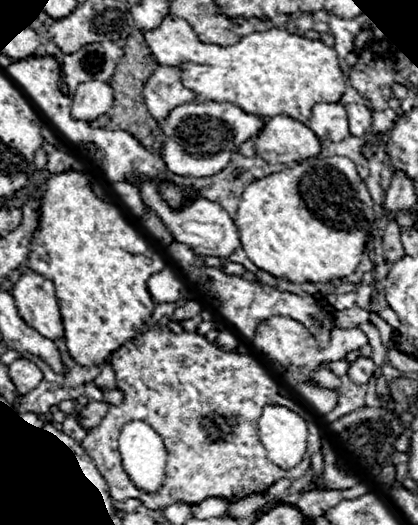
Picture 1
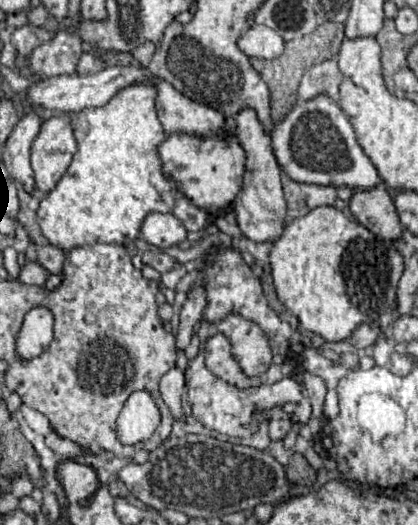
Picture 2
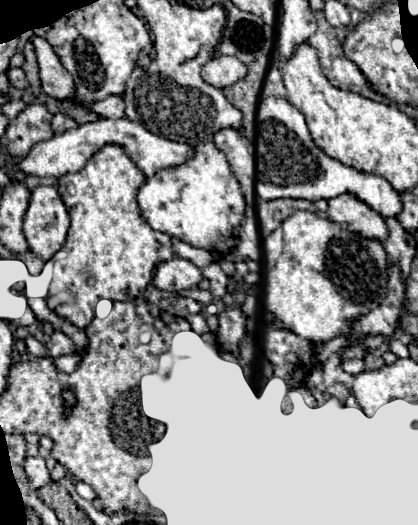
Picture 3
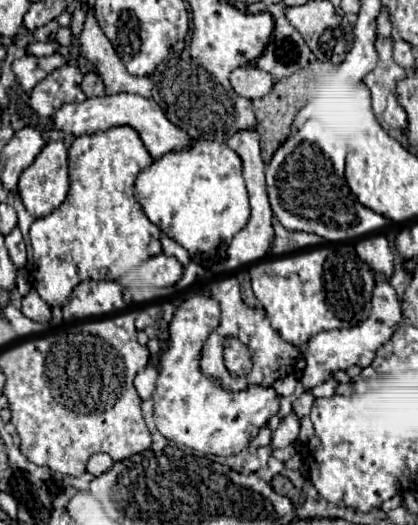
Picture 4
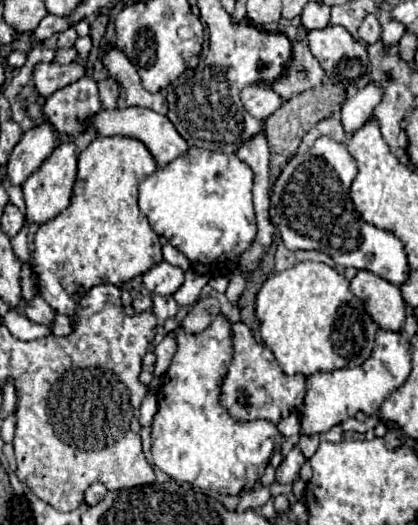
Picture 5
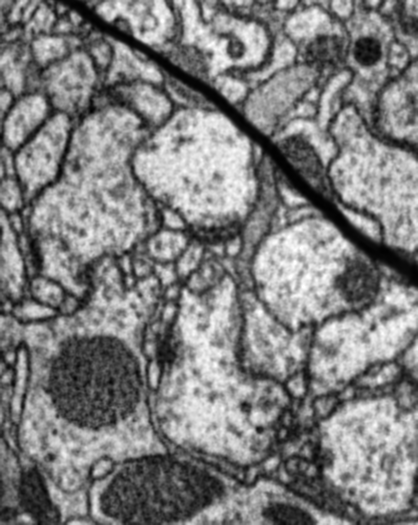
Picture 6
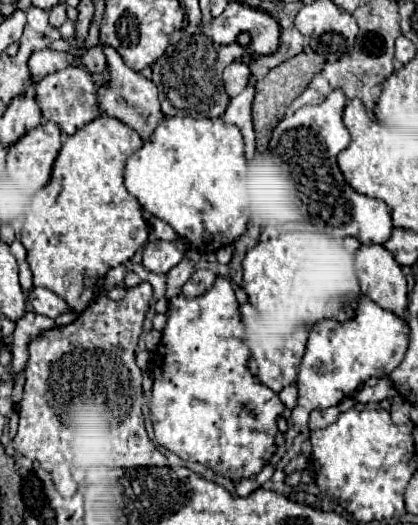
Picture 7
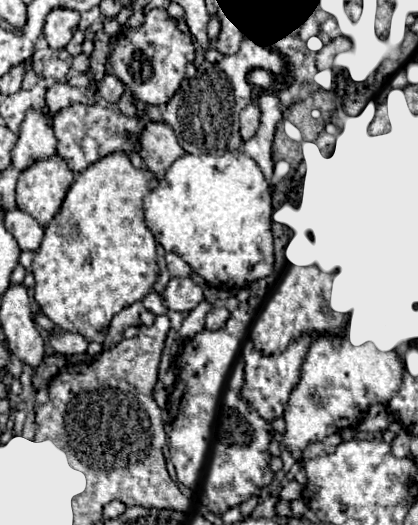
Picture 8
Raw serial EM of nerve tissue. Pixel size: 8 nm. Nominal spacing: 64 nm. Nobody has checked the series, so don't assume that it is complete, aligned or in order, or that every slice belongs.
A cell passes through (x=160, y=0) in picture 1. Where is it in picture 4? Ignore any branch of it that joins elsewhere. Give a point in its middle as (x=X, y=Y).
(x=363, y=57)

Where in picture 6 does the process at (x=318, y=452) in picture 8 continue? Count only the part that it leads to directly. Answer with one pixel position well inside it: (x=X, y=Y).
(x=323, y=406)

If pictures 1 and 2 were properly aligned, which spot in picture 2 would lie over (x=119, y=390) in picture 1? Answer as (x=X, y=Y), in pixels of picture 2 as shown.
(x=57, y=272)

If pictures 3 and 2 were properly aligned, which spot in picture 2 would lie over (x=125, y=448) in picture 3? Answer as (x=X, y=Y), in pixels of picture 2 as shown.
(x=82, y=391)

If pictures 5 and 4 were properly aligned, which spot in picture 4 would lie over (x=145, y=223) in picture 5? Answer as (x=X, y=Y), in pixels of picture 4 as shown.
(x=141, y=215)

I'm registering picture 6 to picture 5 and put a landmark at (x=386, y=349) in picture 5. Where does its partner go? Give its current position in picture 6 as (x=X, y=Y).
(x=398, y=293)

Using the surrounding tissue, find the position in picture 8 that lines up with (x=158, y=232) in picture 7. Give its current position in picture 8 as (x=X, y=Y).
(x=177, y=270)

